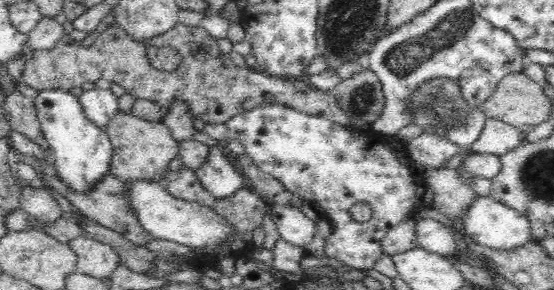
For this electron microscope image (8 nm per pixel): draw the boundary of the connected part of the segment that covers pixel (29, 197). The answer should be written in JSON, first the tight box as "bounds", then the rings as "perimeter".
{"bounds":[19,187,63,223],"perimeter":[[[23,187],[19,199],[21,211],[41,223],[53,223],[63,217],[59,201],[45,187]]]}

